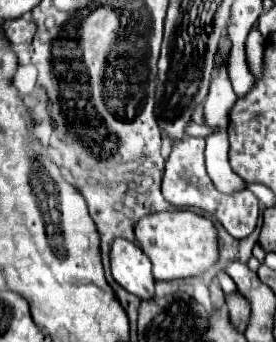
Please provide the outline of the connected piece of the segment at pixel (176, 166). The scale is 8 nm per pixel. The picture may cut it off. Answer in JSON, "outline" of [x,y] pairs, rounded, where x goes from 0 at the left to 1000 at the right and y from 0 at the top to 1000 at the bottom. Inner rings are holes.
{"outline":[[[663,404],[656,415],[627,421],[627,439],[598,474],[598,509],[591,509],[591,579],[627,602],[670,602],[670,608],[728,608],[779,632],[801,661],[844,690],[844,696],[888,696],[902,690],[938,637],[938,585],[902,567],[902,556],[873,556],[859,567],[801,567],[764,520],[743,503],[736,480],[736,439],[743,409],[728,404]]]}

